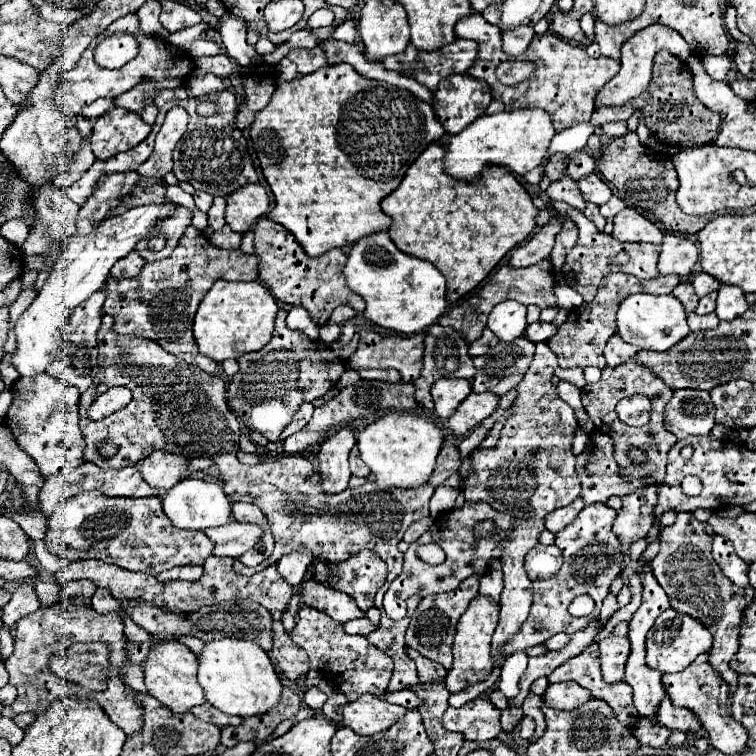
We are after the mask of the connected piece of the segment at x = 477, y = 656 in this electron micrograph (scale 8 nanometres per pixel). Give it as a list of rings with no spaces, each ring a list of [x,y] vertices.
[[[476,596],[470,602],[468,610],[462,614],[458,628],[456,628],[456,636],[454,636],[454,646],[452,646],[454,666],[444,678],[448,692],[456,694],[456,692],[460,692],[476,682],[482,682],[490,676],[492,666],[494,666],[492,658],[490,658],[490,640],[492,640],[492,632],[498,624],[498,610],[500,610],[500,606],[492,598]]]

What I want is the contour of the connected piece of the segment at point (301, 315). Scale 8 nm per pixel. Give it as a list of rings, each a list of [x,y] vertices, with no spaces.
[[[298,306],[290,308],[290,312],[288,312],[288,326],[292,330],[302,330],[312,340],[318,340],[318,326],[308,316],[308,312],[304,308],[298,308]]]

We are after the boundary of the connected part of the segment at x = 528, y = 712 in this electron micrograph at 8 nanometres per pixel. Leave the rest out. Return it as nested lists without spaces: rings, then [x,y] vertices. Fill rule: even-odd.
[[[528,696],[522,704],[522,712],[524,716],[530,716],[536,720],[536,734],[530,738],[530,742],[534,742],[536,738],[540,738],[544,734],[544,714],[542,714],[542,698],[540,696]]]

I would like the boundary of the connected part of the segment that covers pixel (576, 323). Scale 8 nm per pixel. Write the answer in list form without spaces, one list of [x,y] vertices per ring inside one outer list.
[[[608,274],[604,276],[602,280],[604,284],[600,286],[600,290],[596,292],[594,296],[594,302],[586,302],[582,304],[580,308],[574,308],[570,314],[568,314],[568,320],[560,326],[558,334],[554,338],[550,338],[546,344],[550,346],[550,350],[558,356],[558,364],[560,368],[586,368],[586,366],[596,366],[596,368],[604,368],[606,366],[606,360],[604,360],[604,346],[608,342],[608,338],[614,334],[614,332],[608,332],[608,324],[616,324],[616,320],[612,320],[612,292],[620,292],[620,300],[628,294],[634,294],[634,292],[650,292],[650,294],[670,294],[672,288],[676,284],[682,282],[680,276],[676,274],[670,274],[670,276],[658,276],[654,280],[640,280],[636,276],[630,276],[630,274]]]

